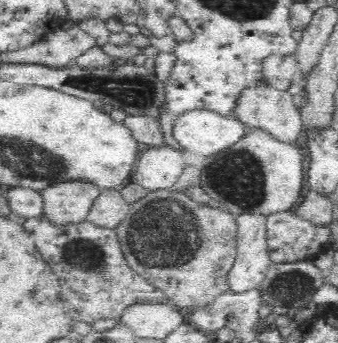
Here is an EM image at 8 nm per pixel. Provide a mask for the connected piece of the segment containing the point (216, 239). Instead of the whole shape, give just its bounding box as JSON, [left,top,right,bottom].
[115,182,238,307]

